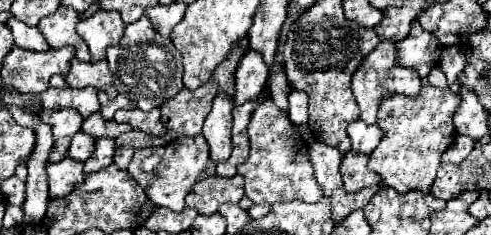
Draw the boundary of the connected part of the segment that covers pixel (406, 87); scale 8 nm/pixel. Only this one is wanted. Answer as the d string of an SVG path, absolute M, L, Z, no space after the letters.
M381 41L359 65L359 69L353 75L353 95L357 99L357 105L361 109L361 119L365 123L375 123L377 117L377 109L383 97L391 95L391 93L407 93L407 95L417 95L419 87L423 85L423 81L413 75L413 71L407 71L403 67L397 67L395 63L395 43L393 41Z

